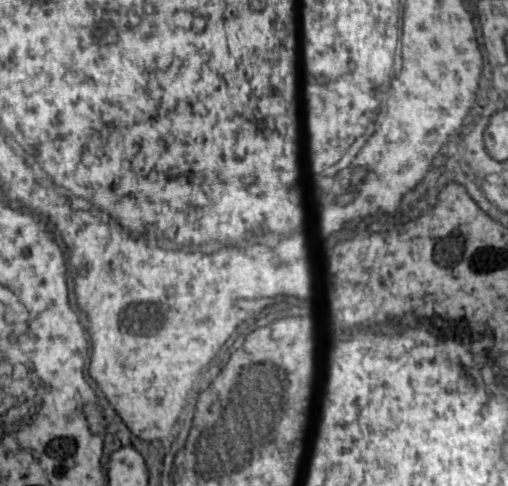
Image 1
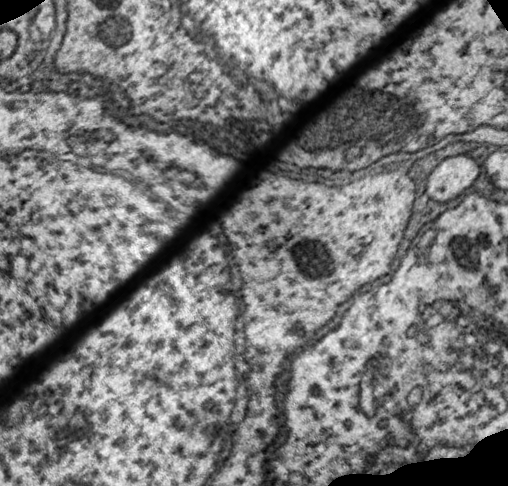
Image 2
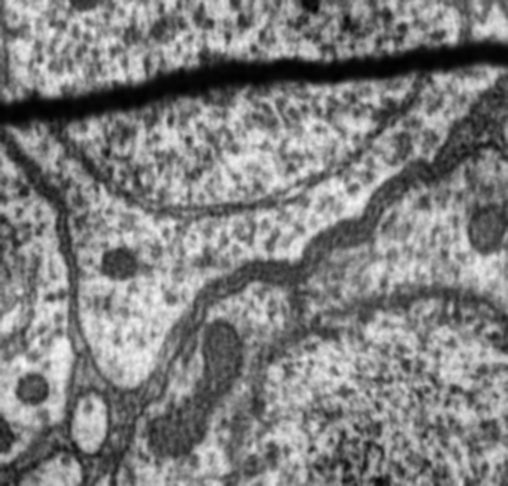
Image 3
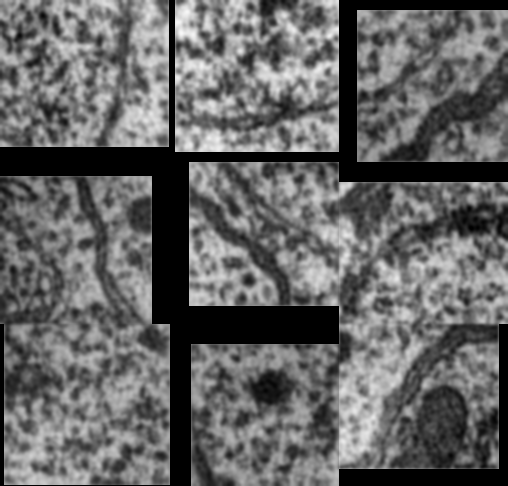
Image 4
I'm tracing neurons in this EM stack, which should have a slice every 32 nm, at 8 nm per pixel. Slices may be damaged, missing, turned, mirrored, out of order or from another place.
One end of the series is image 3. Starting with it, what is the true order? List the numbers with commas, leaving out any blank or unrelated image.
3, 4, 2, 1

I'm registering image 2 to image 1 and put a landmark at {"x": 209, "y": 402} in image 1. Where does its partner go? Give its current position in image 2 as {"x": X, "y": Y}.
{"x": 354, "y": 157}

